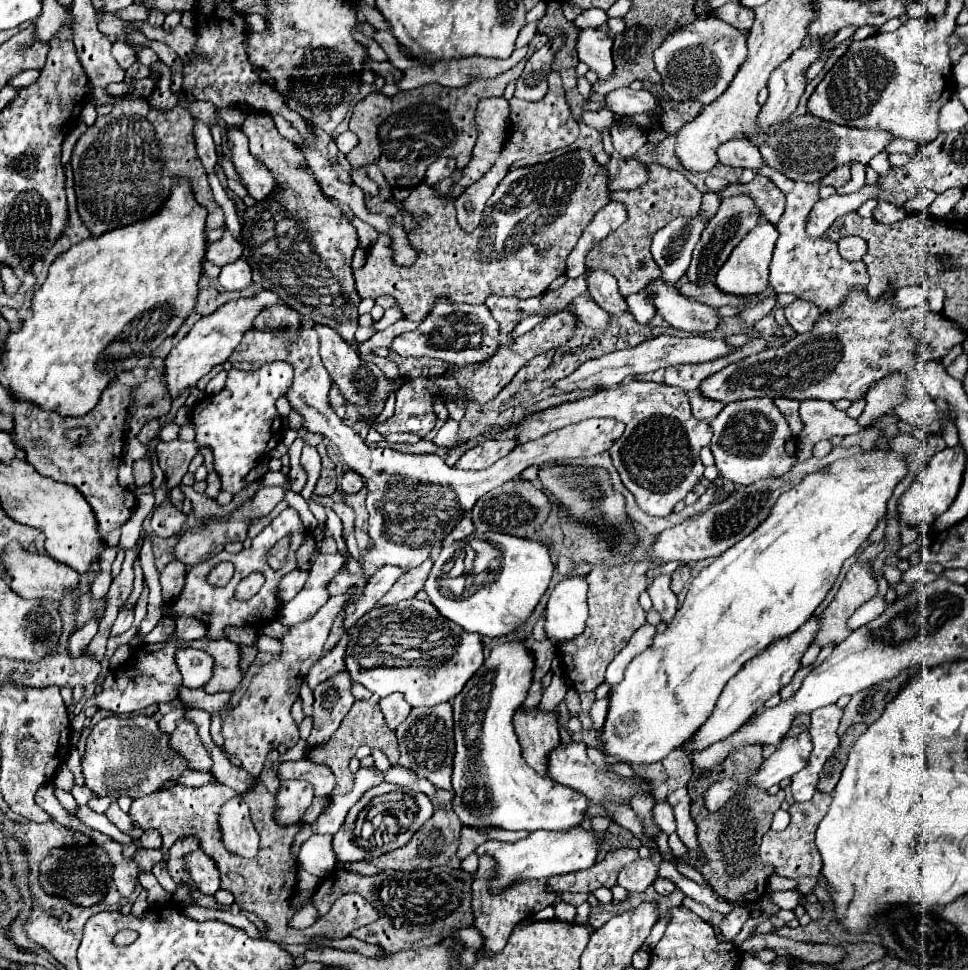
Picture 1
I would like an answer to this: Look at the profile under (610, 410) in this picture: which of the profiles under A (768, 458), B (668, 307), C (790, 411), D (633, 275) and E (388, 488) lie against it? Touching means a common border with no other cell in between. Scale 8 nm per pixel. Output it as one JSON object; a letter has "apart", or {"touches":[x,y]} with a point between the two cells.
{"A":{"touches":[712,432]},"B":"apart","C":"apart","D":"apart","E":{"touches":[579,422]}}

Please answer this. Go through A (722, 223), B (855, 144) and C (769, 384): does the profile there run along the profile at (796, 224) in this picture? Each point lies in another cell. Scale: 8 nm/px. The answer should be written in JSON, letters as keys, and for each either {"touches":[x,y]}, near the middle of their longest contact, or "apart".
{"A":"apart","B":{"touches":[780,171]},"C":{"touches":[846,299]}}

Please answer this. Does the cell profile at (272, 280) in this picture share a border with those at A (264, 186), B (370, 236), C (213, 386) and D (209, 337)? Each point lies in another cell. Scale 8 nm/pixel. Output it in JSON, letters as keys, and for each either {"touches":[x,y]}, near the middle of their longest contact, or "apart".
{"A":{"touches":[274,180]},"B":{"touches":[355,231]},"C":"apart","D":{"touches":[273,293]}}

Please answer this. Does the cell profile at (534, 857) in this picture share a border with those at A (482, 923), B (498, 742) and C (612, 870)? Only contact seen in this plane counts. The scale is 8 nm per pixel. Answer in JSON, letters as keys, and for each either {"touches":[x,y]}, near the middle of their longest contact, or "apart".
{"A":{"touches":[508,885]},"B":{"touches":[556,829]},"C":{"touches":[572,871]}}

